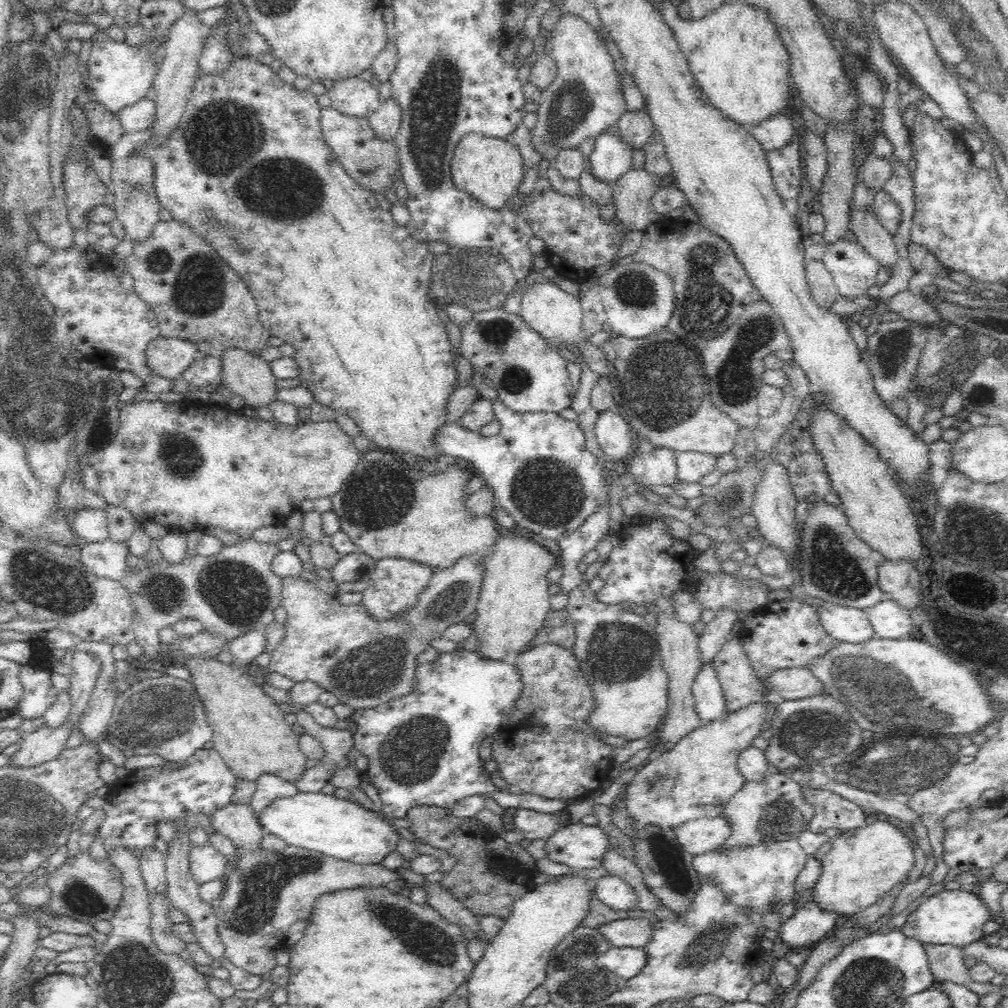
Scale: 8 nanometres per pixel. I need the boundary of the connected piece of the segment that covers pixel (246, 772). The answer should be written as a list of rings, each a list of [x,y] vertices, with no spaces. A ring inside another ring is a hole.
[[[216,657],[182,658],[178,664],[191,672],[192,678],[189,679],[189,682],[203,703],[212,730],[213,750],[219,753],[222,761],[237,780],[256,782],[264,773],[280,776],[282,780],[288,780],[292,784],[300,780],[300,776],[306,772],[306,762],[309,759],[299,748],[299,737],[294,734],[291,726],[285,721],[286,708],[279,706],[262,691],[259,676],[253,675],[249,671],[239,670],[234,662],[230,664],[218,661]]]

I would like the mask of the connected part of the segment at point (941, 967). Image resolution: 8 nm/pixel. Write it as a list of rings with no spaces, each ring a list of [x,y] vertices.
[[[925,944],[925,951],[929,968],[938,982],[947,980],[954,984],[960,984],[980,996],[992,994],[992,992],[998,992],[1003,997],[1006,996],[1006,988],[1002,985],[993,986],[992,983],[980,984],[972,982],[969,977],[969,969],[966,968],[964,962],[962,948],[946,944]]]

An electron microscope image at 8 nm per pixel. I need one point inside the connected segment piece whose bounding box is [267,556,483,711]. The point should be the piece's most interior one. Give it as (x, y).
(365, 662)

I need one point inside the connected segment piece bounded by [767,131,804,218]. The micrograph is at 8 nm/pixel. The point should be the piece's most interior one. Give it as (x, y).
(785, 165)

